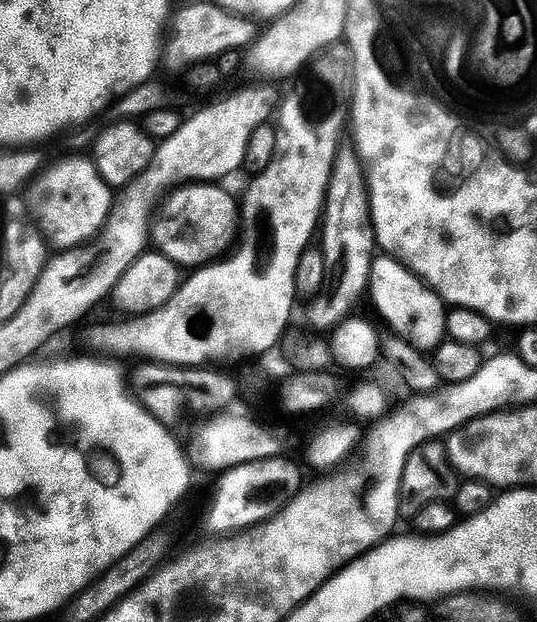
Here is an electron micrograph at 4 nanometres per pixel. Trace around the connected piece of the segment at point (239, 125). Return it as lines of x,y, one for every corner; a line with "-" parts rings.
268,83
257,89
242,89
226,101
218,101
200,109
192,118
185,120
165,141
156,146
154,159
131,183
123,186
124,193
115,198
115,209
104,226
102,234
102,259
109,267
116,261
124,263
145,252
150,245
150,222
162,195
189,183
220,183
231,173
243,170
248,157
250,139
260,125
273,120
278,96

